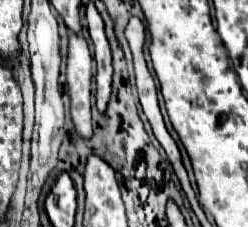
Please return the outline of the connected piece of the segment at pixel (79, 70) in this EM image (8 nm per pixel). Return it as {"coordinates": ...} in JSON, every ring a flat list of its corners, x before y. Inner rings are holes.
{"coordinates":[[69,33,69,57,65,67,67,93,71,99,71,119,83,139,93,137,91,123,91,69,93,57,81,35]]}

